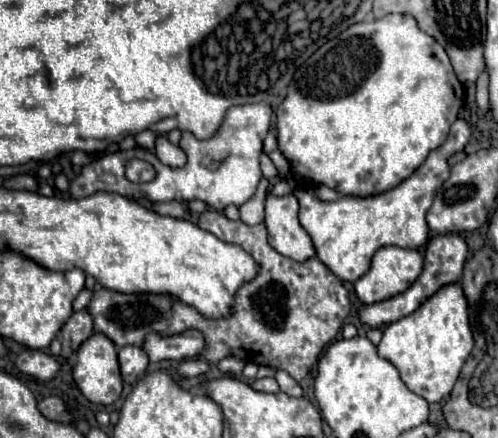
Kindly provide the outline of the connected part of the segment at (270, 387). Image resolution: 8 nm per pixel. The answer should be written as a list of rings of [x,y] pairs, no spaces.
[[[265,377],[265,379],[257,379],[251,383],[251,387],[255,391],[263,391],[263,393],[277,393],[279,391],[279,385],[273,377]]]

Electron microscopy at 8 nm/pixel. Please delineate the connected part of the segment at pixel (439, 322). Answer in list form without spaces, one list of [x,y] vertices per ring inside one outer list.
[[[459,283],[445,285],[415,313],[389,323],[377,345],[379,357],[391,361],[399,369],[403,383],[429,403],[437,403],[451,393],[471,349],[473,335],[467,319],[467,299]]]

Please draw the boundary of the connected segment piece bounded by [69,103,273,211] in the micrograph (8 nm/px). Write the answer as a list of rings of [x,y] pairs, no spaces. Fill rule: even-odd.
[[[251,103],[251,105],[235,105],[229,107],[221,127],[217,129],[217,135],[209,137],[209,139],[195,139],[193,133],[185,131],[179,147],[185,151],[187,155],[187,163],[183,167],[167,167],[163,165],[155,155],[151,155],[151,151],[143,149],[143,147],[135,147],[131,151],[117,151],[117,153],[99,153],[91,163],[87,163],[81,173],[71,181],[69,187],[69,195],[71,199],[83,199],[89,197],[97,191],[113,191],[119,193],[123,197],[129,199],[137,199],[141,201],[149,201],[149,203],[159,203],[159,201],[173,201],[173,199],[181,199],[181,201],[193,201],[199,199],[203,203],[207,203],[209,207],[213,207],[215,211],[223,211],[227,205],[235,205],[241,207],[245,201],[249,201],[255,191],[257,185],[261,181],[261,167],[259,167],[259,155],[263,149],[263,139],[269,133],[269,125],[271,125],[271,107],[267,103]],[[129,159],[145,159],[149,161],[155,169],[157,169],[157,177],[149,183],[131,183],[125,179],[125,163]],[[213,161],[221,161],[221,167],[217,171],[209,171],[209,165]],[[103,171],[109,171],[115,175],[115,183],[113,185],[105,185],[101,175]]]

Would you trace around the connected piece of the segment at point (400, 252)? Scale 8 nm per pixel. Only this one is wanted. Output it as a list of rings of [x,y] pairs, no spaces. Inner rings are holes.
[[[381,247],[371,261],[371,269],[355,283],[355,293],[363,305],[373,305],[391,299],[401,291],[405,291],[421,275],[421,269],[423,269],[423,255],[419,251],[401,247]]]

